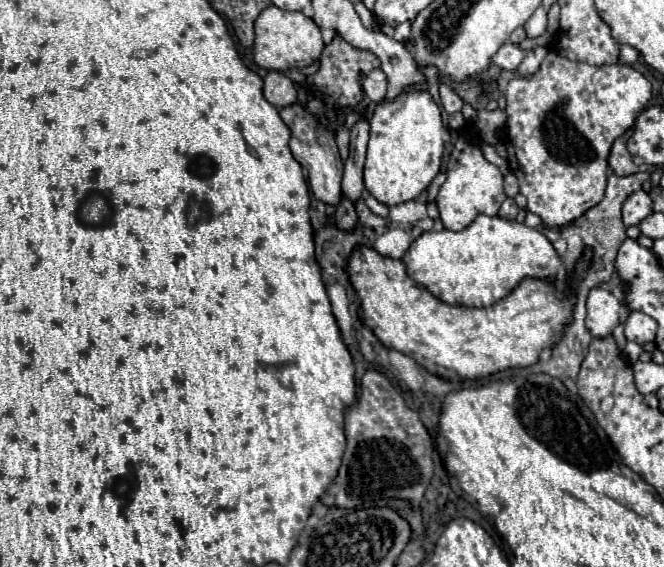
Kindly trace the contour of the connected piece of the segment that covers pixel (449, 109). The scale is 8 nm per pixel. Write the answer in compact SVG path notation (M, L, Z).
M440 81L438 87L440 87L440 97L442 97L444 111L446 111L446 113L456 113L456 111L460 111L462 105L464 105L464 101L454 93L454 89L452 89L448 83L444 83L444 81Z

